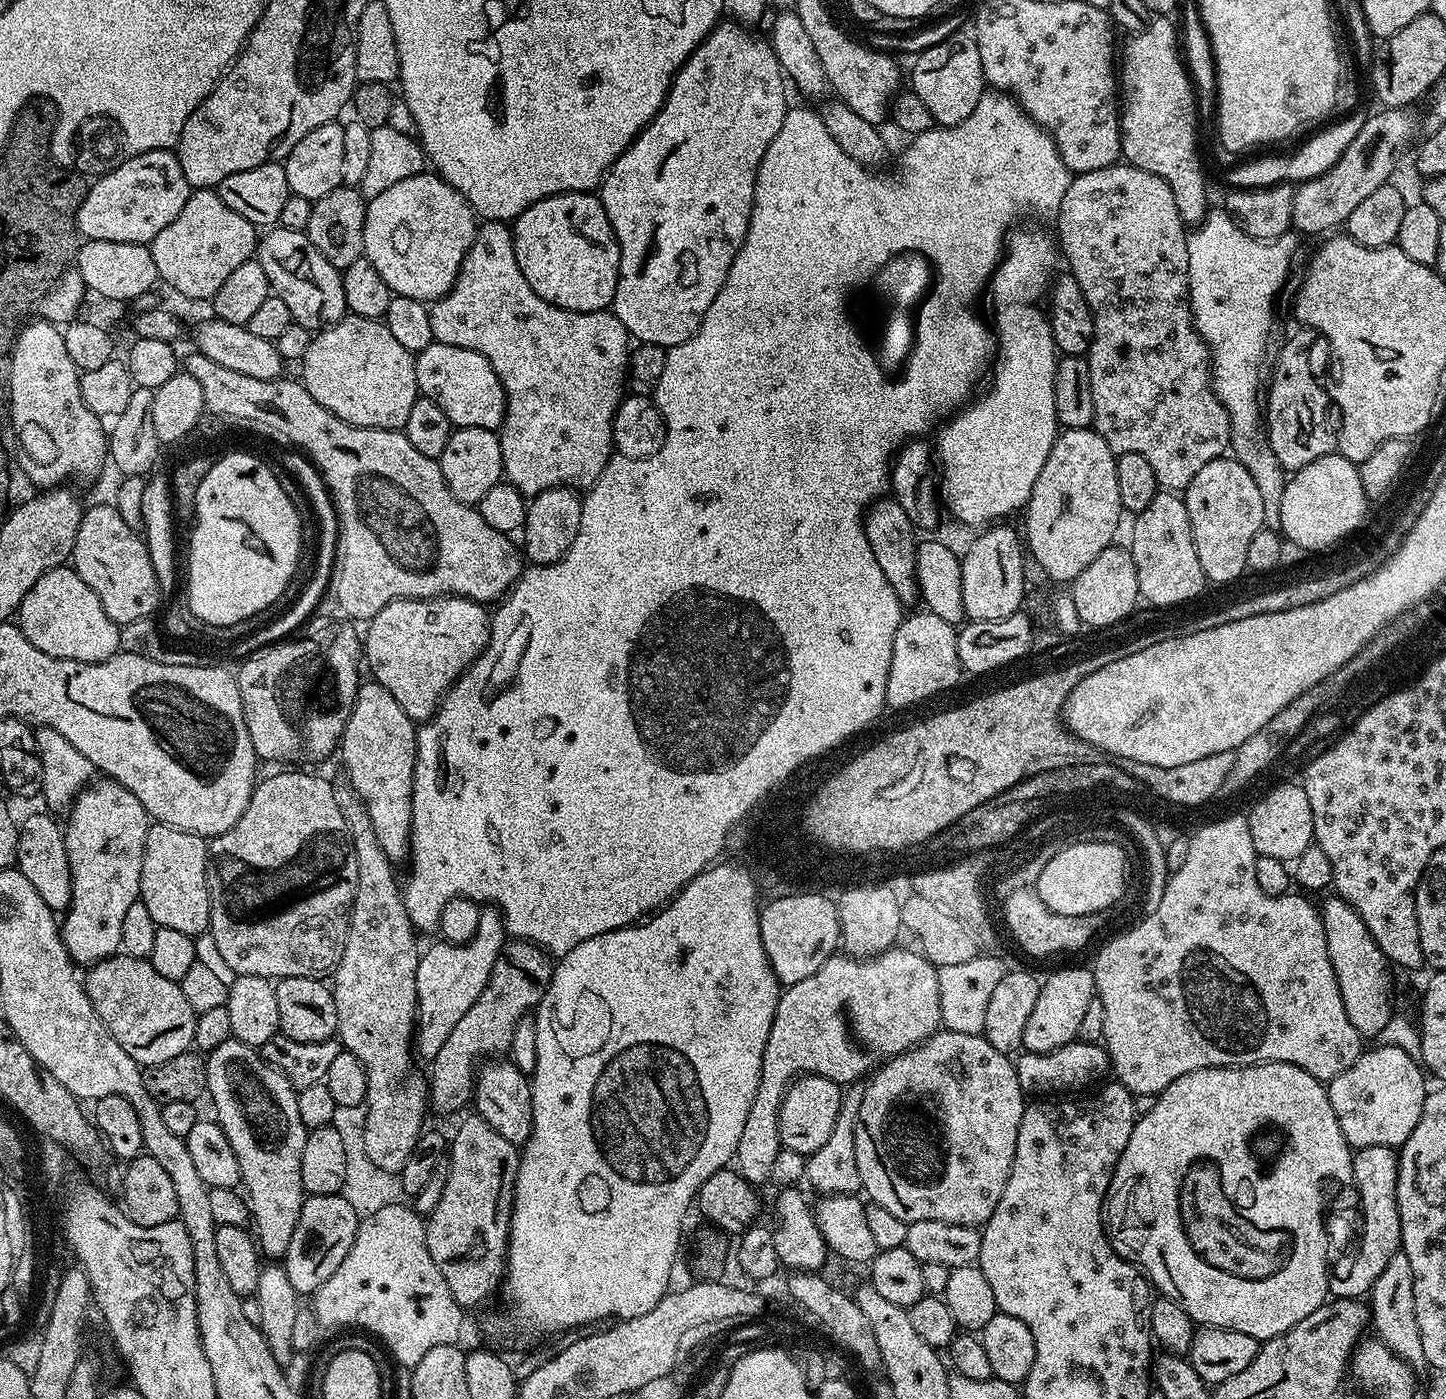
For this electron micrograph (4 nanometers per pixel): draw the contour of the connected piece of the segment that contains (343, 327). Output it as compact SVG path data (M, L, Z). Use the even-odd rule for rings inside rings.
M346 314L336 324L329 324L315 333L302 361L304 376L302 383L306 390L330 414L342 418L348 424L359 428L403 429L410 406L414 406L416 391L416 357L394 339L394 334L384 325L383 319L371 320Z

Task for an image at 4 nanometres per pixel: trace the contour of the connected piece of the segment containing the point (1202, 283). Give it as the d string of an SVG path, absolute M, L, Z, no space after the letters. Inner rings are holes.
M1223 210L1209 211L1201 224L1195 225L1191 229L1188 238L1188 303L1192 305L1192 320L1196 324L1196 329L1200 331L1200 337L1208 343L1210 349L1210 364L1212 367L1212 389L1216 391L1216 397L1222 402L1222 406L1226 406L1228 417L1232 423L1232 438L1230 448L1238 457L1240 463L1246 466L1246 470L1250 470L1250 474L1254 478L1258 490L1262 494L1262 514L1264 515L1264 527L1273 530L1280 527L1280 507L1282 506L1282 494L1286 483L1285 469L1274 458L1274 454L1268 451L1262 436L1262 384L1260 388L1260 367L1264 364L1264 355L1268 352L1268 335L1272 332L1272 311L1276 308L1276 295L1280 292L1280 287L1288 280L1288 271L1292 268L1292 255L1296 252L1295 235L1279 236L1277 240L1259 240L1250 234L1243 232L1240 227L1232 220L1232 217Z

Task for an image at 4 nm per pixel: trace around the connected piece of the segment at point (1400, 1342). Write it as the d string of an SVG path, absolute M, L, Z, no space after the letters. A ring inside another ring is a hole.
M1403 1250L1394 1254L1390 1262L1386 1262L1382 1274L1374 1278L1372 1291L1366 1297L1370 1309L1370 1328L1375 1339L1389 1348L1398 1358L1402 1358L1413 1369L1425 1367L1426 1361L1422 1354L1422 1334L1418 1334L1418 1314L1414 1314L1414 1274L1410 1270L1410 1258L1406 1258Z

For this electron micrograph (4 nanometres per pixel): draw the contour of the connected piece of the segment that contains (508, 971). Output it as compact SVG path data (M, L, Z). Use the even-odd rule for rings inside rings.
M509 939L490 970L486 990L478 994L478 1002L466 1010L458 1026L446 1038L442 1050L431 1060L432 1073L427 1073L428 1098L431 1111L456 1112L469 1107L474 1096L476 1074L482 1062L507 1053L514 1026L539 1004L552 981L554 960L544 949L528 940Z

